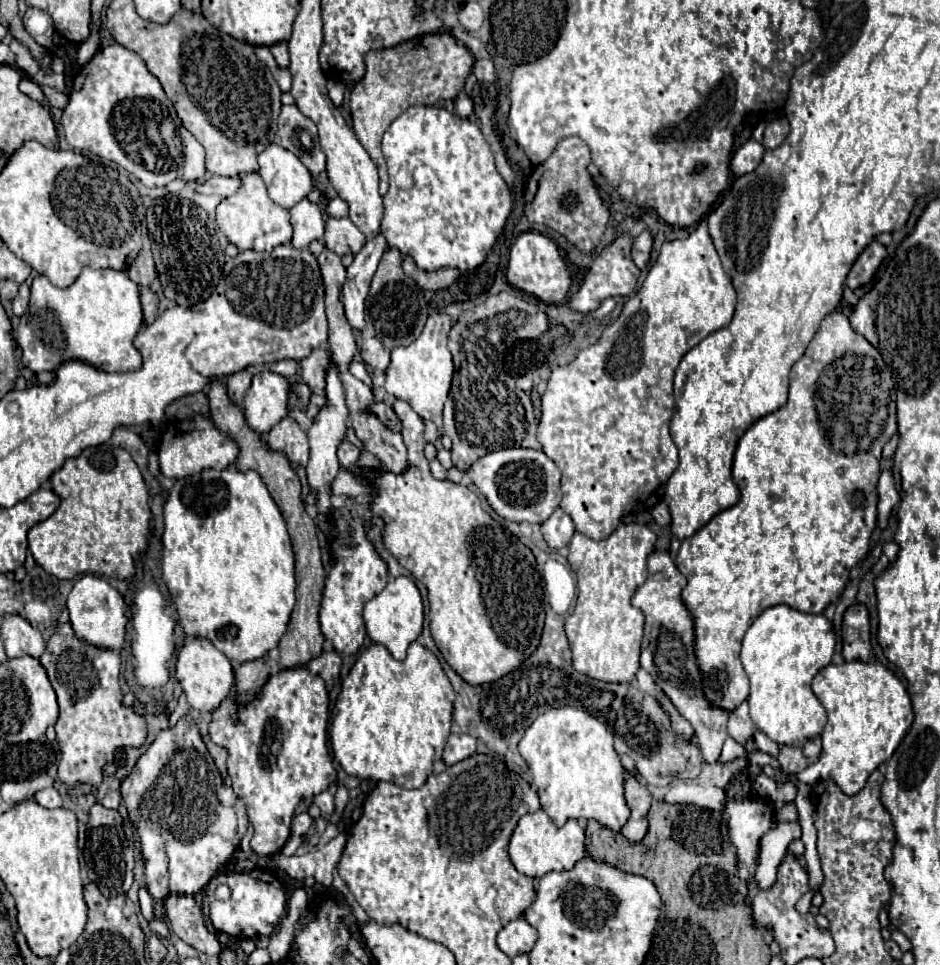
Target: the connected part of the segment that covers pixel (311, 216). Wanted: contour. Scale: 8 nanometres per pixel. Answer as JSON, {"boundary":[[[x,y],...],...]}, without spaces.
{"boundary":[[[307,198],[291,208],[291,226],[293,226],[293,248],[307,248],[313,240],[321,240],[325,234],[325,222],[317,204]]]}

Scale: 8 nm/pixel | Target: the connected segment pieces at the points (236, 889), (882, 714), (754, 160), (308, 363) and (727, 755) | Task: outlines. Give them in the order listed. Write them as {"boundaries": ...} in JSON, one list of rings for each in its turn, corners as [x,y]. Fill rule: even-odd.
{"boundaries":[[[[255,868],[247,874],[243,874],[243,872],[221,874],[209,882],[205,894],[207,894],[207,904],[209,904],[209,920],[211,920],[213,928],[217,932],[225,932],[229,936],[255,938],[261,934],[273,934],[285,916],[287,894],[285,894],[283,886],[279,884],[277,876],[267,868]],[[219,884],[229,886],[229,890],[231,890],[229,900],[215,898],[215,890]]],[[[845,662],[841,666],[829,664],[823,668],[811,684],[815,696],[827,708],[827,724],[823,734],[823,752],[815,764],[797,774],[797,778],[809,786],[817,780],[835,780],[835,784],[847,796],[857,794],[871,772],[879,764],[887,762],[907,730],[913,724],[913,706],[907,690],[881,664]]],[[[747,140],[735,154],[733,154],[733,160],[731,160],[731,170],[735,176],[743,176],[743,174],[749,174],[757,168],[757,164],[761,162],[763,158],[763,152],[765,148],[755,142],[755,140]]],[[[313,350],[305,360],[301,360],[301,382],[305,382],[313,394],[325,392],[325,368],[329,362],[327,350]]],[[[727,738],[725,744],[723,744],[723,752],[721,752],[721,756],[719,756],[719,762],[729,762],[729,760],[735,760],[735,758],[739,758],[739,756],[743,756],[743,754],[745,754],[743,746],[741,746],[737,740]]]]}

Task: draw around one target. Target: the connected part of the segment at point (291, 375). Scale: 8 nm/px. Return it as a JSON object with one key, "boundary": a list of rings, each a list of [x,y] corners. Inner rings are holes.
{"boundary":[[[279,360],[279,362],[275,362],[275,364],[271,366],[271,370],[277,372],[277,374],[287,376],[289,380],[295,380],[295,374],[297,374],[297,362],[295,362],[295,360]]]}

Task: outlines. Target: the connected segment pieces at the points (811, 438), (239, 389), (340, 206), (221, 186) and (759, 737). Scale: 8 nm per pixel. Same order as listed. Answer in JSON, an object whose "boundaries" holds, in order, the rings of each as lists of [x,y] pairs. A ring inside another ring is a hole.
{"boundaries":[[[[833,312],[833,314],[825,316],[819,330],[817,330],[817,334],[815,334],[815,338],[809,342],[805,354],[791,368],[787,404],[783,408],[755,420],[747,428],[747,432],[741,436],[741,440],[737,444],[735,458],[733,458],[733,480],[741,490],[741,500],[735,506],[719,512],[695,536],[683,540],[681,548],[679,548],[679,554],[675,558],[675,566],[687,578],[687,586],[683,588],[681,598],[683,598],[683,602],[687,604],[689,612],[695,618],[695,654],[697,654],[699,668],[703,672],[705,694],[713,704],[717,704],[717,706],[721,706],[725,710],[733,710],[743,700],[747,700],[747,696],[749,696],[749,678],[747,678],[747,674],[745,674],[745,670],[741,666],[739,650],[741,650],[741,640],[743,640],[747,628],[753,624],[753,620],[765,608],[771,608],[771,606],[777,606],[777,604],[787,604],[787,606],[797,608],[801,612],[821,614],[831,602],[835,602],[841,596],[841,592],[845,590],[845,586],[849,582],[851,568],[867,554],[869,538],[871,538],[873,530],[877,528],[877,480],[879,480],[879,474],[881,474],[881,464],[879,464],[881,462],[881,450],[895,432],[897,432],[895,384],[893,384],[891,372],[887,370],[881,354],[861,334],[857,334],[851,328],[849,318],[845,314]]],[[[249,370],[235,372],[233,376],[227,378],[227,390],[229,390],[229,396],[233,402],[237,402],[237,404],[243,402],[243,396],[251,386],[251,378],[253,378],[253,374]]],[[[339,196],[331,200],[331,204],[327,206],[327,212],[331,216],[337,216],[337,218],[347,218],[349,216],[349,206],[345,204],[345,200],[341,200]]],[[[215,176],[215,178],[209,178],[209,180],[203,180],[199,186],[197,186],[197,194],[219,194],[219,196],[231,196],[239,186],[239,178],[221,178],[221,176]]],[[[755,730],[755,734],[753,734],[753,742],[755,742],[755,746],[757,746],[761,752],[767,752],[767,754],[773,754],[773,756],[779,754],[777,744],[775,744],[773,740],[769,740],[769,738],[767,738],[763,732],[759,732],[759,730]]]]}

